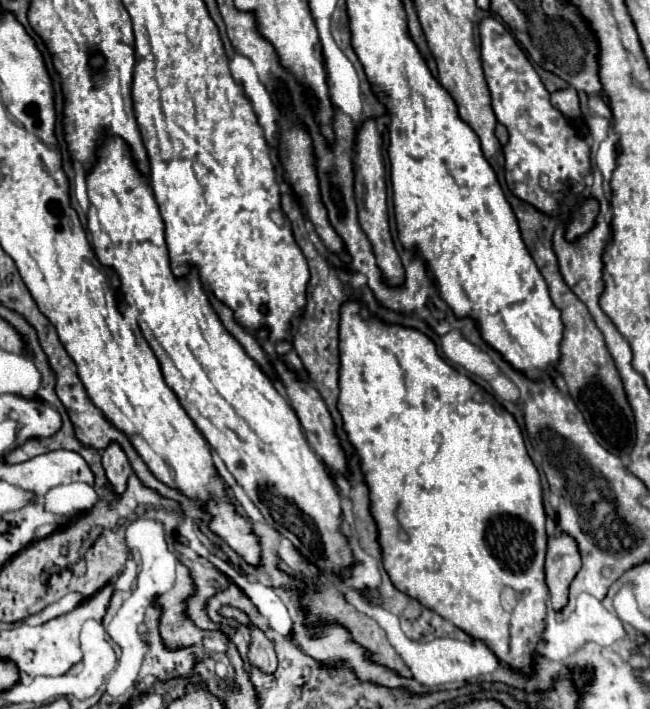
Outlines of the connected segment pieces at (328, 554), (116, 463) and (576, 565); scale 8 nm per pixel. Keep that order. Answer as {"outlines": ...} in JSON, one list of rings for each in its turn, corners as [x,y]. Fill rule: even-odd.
{"outlines":[[[[112,136],[108,144],[100,148],[96,168],[86,176],[90,212],[87,229],[84,230],[88,244],[94,244],[96,256],[106,268],[114,268],[120,278],[118,302],[120,308],[136,310],[136,320],[142,336],[156,354],[166,384],[178,396],[182,408],[194,420],[198,430],[204,434],[208,444],[224,460],[228,472],[244,488],[254,506],[264,514],[264,518],[286,536],[294,548],[320,572],[334,578],[348,578],[356,562],[348,538],[342,534],[342,496],[330,476],[328,468],[314,454],[304,438],[300,420],[292,406],[276,392],[272,380],[262,372],[262,368],[244,352],[244,348],[224,330],[216,312],[212,310],[208,296],[198,280],[198,274],[176,280],[170,270],[168,248],[164,240],[164,222],[158,212],[152,188],[148,180],[132,164],[128,146],[124,140]]],[[[110,444],[102,452],[102,466],[104,466],[104,472],[106,472],[106,480],[112,488],[112,494],[116,494],[116,496],[124,494],[126,482],[132,474],[132,468],[128,464],[124,450],[118,444]]],[[[558,532],[548,540],[546,554],[546,586],[550,592],[552,612],[560,612],[568,604],[568,586],[580,570],[580,554],[570,536]]]]}

